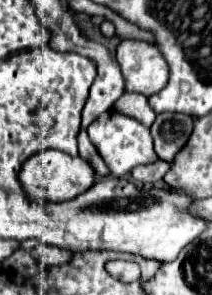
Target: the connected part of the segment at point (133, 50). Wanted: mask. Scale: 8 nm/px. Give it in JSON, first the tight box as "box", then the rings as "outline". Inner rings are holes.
{"box":[115,39,169,97],"outline":[[[123,39],[115,57],[121,65],[127,91],[151,97],[165,87],[169,67],[157,45],[137,39]]]}

